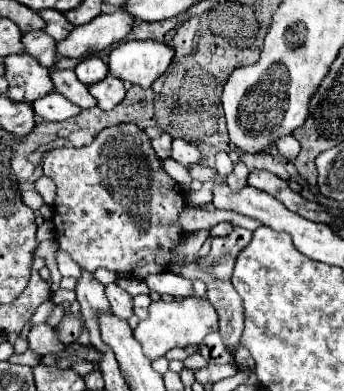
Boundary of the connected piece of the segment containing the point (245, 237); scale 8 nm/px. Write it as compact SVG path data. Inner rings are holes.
M236 227L228 237L214 237L212 239L212 249L206 257L194 261L194 263L188 263L184 267L178 269L178 275L184 277L184 279L202 279L208 287L208 295L206 299L214 305L214 309L218 311L218 317L220 317L220 335L222 335L222 341L226 345L228 351L234 351L238 341L240 341L240 335L242 335L242 327L244 327L244 307L242 307L242 299L240 295L234 291L232 283L230 283L230 277L232 277L232 269L234 269L234 261L238 257L238 253L250 243L252 239L252 233L250 231L240 231L240 227Z

